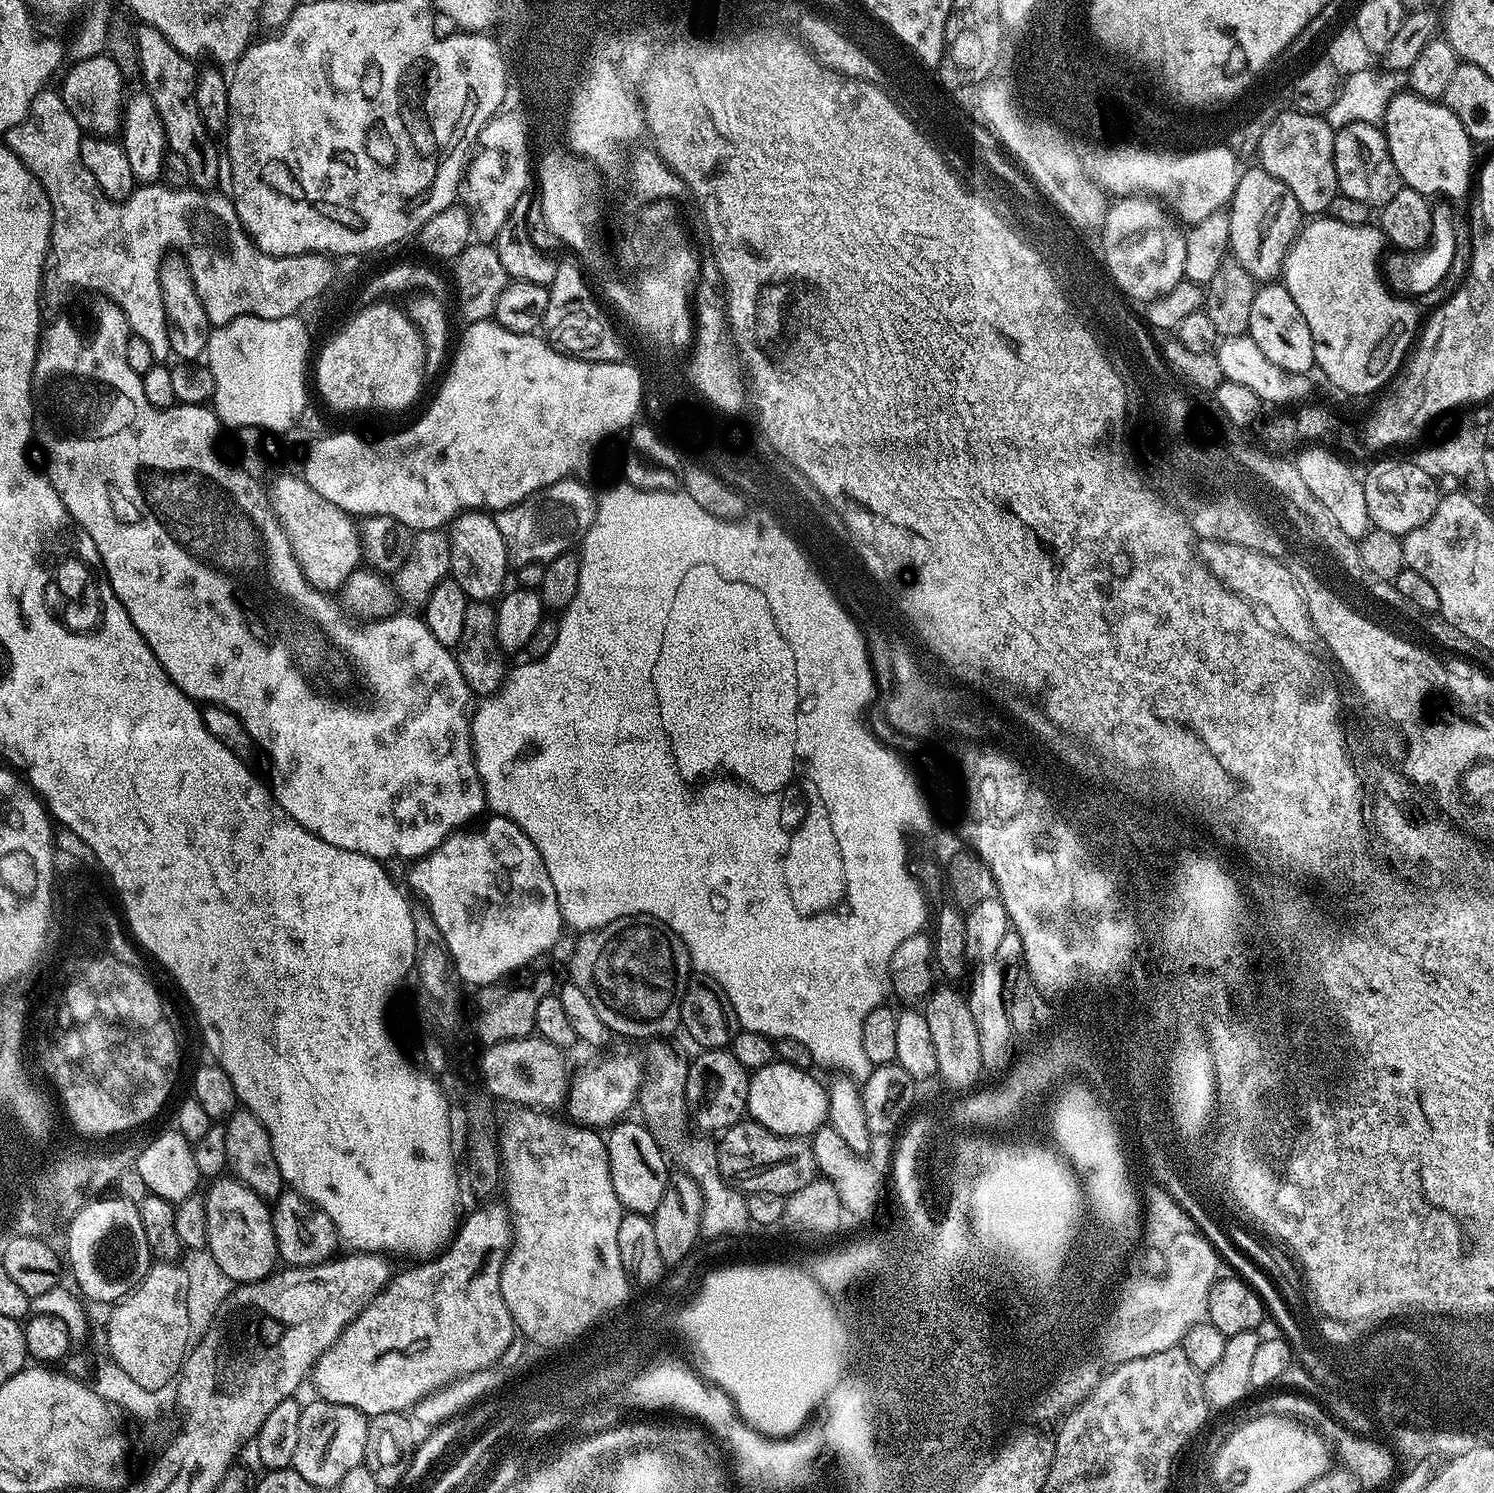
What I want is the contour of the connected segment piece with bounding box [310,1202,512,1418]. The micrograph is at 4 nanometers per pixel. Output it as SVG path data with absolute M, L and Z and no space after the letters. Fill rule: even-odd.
M507 1203L500 1204L484 1204L481 1208L476 1208L468 1217L463 1217L462 1223L457 1227L450 1243L439 1254L433 1255L425 1264L420 1264L417 1268L408 1268L404 1273L397 1275L388 1281L388 1287L382 1289L371 1302L369 1302L361 1312L354 1317L349 1324L344 1327L344 1332L337 1338L334 1343L327 1348L322 1354L322 1358L318 1358L318 1362L312 1367L310 1373L310 1384L316 1387L315 1395L319 1399L326 1402L334 1402L342 1406L354 1406L354 1410L364 1413L365 1416L371 1418L378 1414L390 1414L391 1412L407 1413L408 1408L412 1408L421 1403L425 1398L431 1397L433 1393L439 1392L445 1385L451 1385L461 1377L466 1377L469 1369L480 1368L480 1365L488 1364L489 1360L504 1348L509 1338L509 1319L512 1317L510 1310L506 1310L506 1302L502 1298L502 1290L500 1289L500 1275L502 1274L502 1266L508 1260L508 1253L512 1246L512 1217L508 1209ZM466 1232L466 1240L472 1242L472 1252L468 1248L458 1248L462 1236Z

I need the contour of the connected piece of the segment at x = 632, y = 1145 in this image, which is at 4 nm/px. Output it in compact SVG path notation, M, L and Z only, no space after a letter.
M628 1118L611 1125L606 1136L610 1182L614 1182L614 1194L618 1194L618 1202L625 1213L637 1212L651 1217L652 1212L658 1210L658 1202L662 1202L662 1190L666 1190L670 1167L664 1161L665 1149L652 1135L652 1129L640 1124Z

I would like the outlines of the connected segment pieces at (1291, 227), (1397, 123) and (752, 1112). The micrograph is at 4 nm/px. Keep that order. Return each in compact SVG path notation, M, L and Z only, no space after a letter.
M1245 167L1227 209L1230 222L1228 247L1231 255L1257 282L1268 282L1281 275L1284 255L1302 227L1302 213L1298 198L1274 174L1264 168Z
M1411 90L1397 91L1384 111L1382 131L1388 139L1394 166L1407 187L1429 198L1455 198L1467 194L1468 183L1474 180L1474 141L1443 102L1427 100Z
M773 1062L755 1069L748 1081L747 1115L779 1136L811 1137L828 1120L828 1094L808 1072L792 1064Z

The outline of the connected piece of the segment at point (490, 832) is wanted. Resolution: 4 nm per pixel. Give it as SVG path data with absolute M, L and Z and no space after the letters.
M502 814L493 817L493 820L485 819L481 828L472 826L453 832L432 852L415 861L408 872L409 886L424 899L423 907L442 932L448 953L452 955L452 966L465 985L501 983L511 977L508 976L511 972L550 951L559 942L562 929L558 894L554 894L554 882L550 882L542 852L513 820Z

